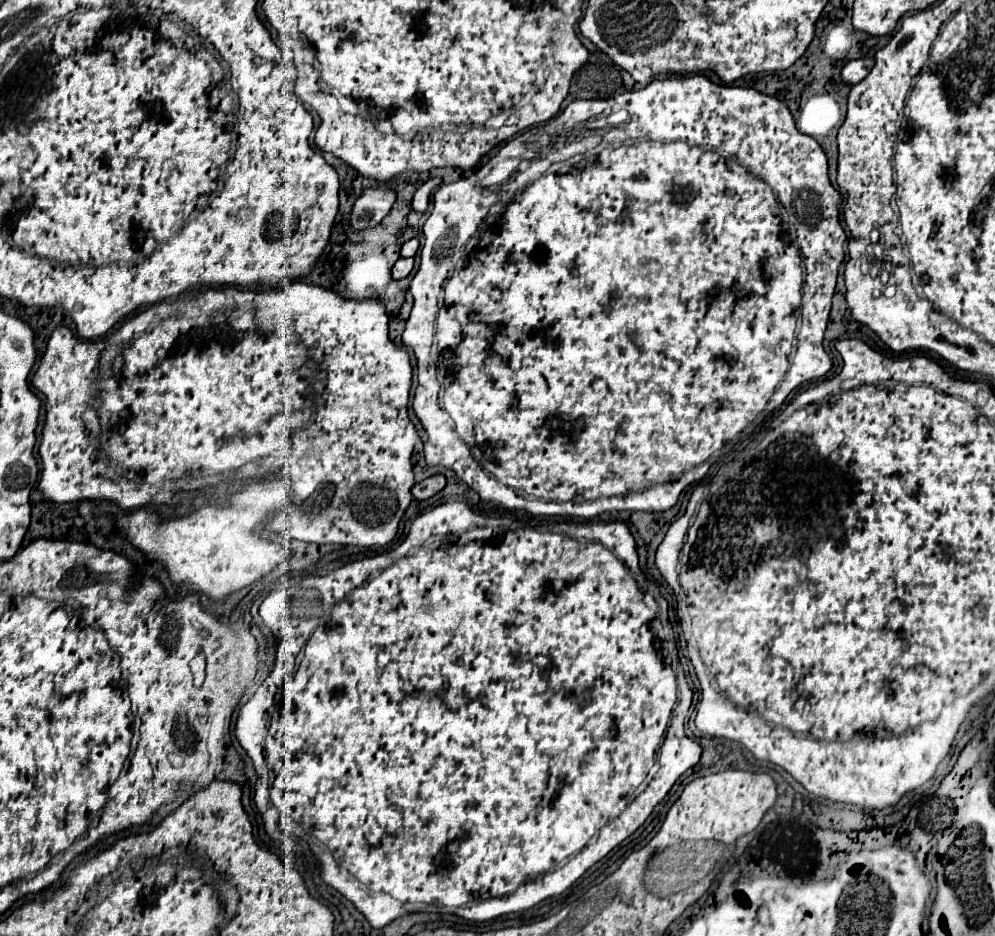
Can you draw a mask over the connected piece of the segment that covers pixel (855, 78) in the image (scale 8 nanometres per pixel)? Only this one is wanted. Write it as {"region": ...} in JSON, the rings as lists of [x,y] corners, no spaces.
{"region":[[[861,57],[861,59],[853,59],[843,67],[843,81],[849,85],[859,83],[861,79],[865,79],[869,75],[869,71],[873,69],[875,59],[873,57]]]}

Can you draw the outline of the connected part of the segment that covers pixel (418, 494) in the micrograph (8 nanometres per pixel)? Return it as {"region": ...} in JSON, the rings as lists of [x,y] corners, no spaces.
{"region":[[[433,475],[433,477],[423,479],[421,483],[413,485],[411,493],[413,493],[415,499],[421,501],[421,499],[429,499],[429,497],[433,497],[433,495],[439,493],[443,487],[445,487],[445,477],[443,477],[443,475]]]}

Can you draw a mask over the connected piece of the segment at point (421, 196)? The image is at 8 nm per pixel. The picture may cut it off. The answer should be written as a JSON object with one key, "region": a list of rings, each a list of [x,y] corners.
{"region":[[[431,177],[429,181],[425,181],[425,183],[415,191],[415,195],[413,195],[413,203],[411,203],[413,209],[425,213],[427,207],[429,207],[429,197],[431,197],[431,193],[433,193],[439,185],[441,185],[441,177]]]}

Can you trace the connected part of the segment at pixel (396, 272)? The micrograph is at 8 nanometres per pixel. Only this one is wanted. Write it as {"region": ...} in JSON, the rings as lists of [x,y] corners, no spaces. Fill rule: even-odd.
{"region":[[[399,259],[395,265],[393,265],[393,279],[403,279],[411,273],[415,261],[413,259]]]}

